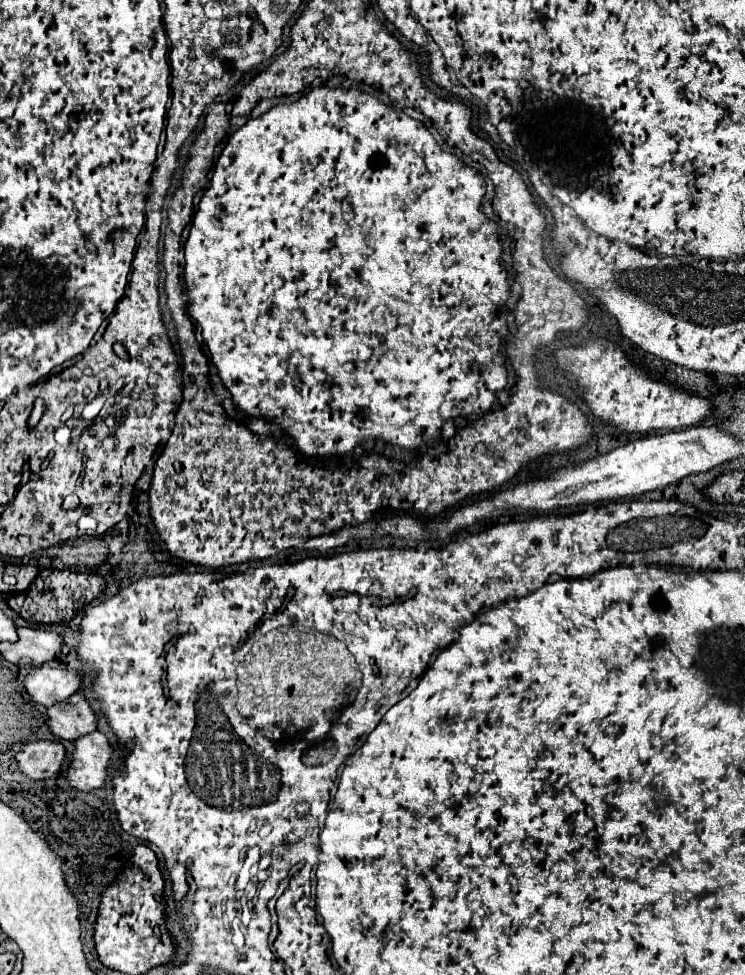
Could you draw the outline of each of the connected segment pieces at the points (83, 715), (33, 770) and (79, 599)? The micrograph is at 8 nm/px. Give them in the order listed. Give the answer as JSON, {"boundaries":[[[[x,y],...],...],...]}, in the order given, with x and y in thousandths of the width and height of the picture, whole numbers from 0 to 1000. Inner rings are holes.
{"boundaries":[[[[105,711],[64,725],[62,733],[70,754],[89,760],[99,760],[121,750],[129,750],[129,735],[113,715]]],[[[46,760],[46,762],[35,762],[21,772],[21,783],[27,791],[40,799],[64,799],[81,789],[86,776],[89,776],[89,770],[81,762]]],[[[56,584],[35,606],[8,610],[8,618],[16,627],[21,627],[30,635],[40,639],[83,639],[83,637],[94,637],[105,629],[105,625],[110,625],[115,618],[123,618],[126,614],[132,614],[140,602],[142,600],[134,590],[99,588],[91,584],[89,586]]]]}

